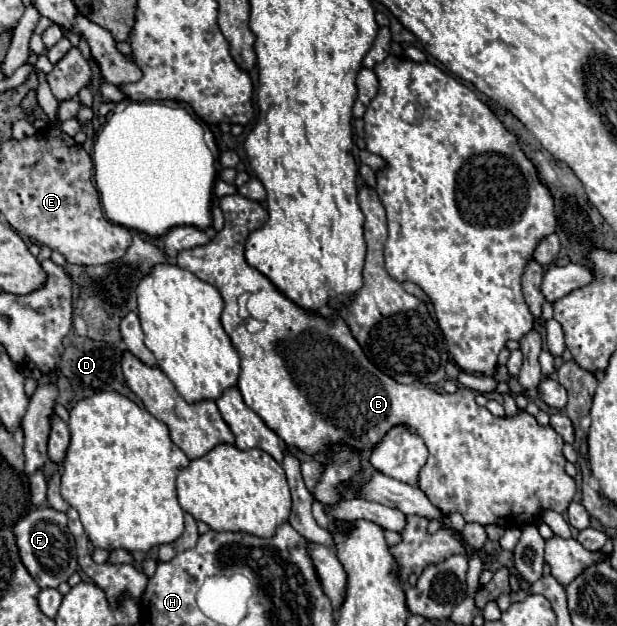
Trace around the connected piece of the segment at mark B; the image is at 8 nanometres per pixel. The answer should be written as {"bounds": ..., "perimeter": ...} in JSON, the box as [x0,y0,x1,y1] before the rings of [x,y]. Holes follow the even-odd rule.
{"bounds":[177,195,577,527],"perimeter":[[[227,195],[221,197],[221,211],[225,215],[225,227],[213,237],[213,241],[209,241],[209,245],[181,251],[177,257],[177,265],[219,289],[225,301],[221,321],[241,359],[237,387],[245,403],[289,447],[297,447],[307,455],[327,453],[335,443],[353,447],[357,451],[367,451],[373,449],[389,429],[405,425],[427,445],[429,456],[423,471],[419,473],[419,487],[429,497],[429,501],[441,509],[441,513],[461,513],[467,523],[493,523],[501,527],[519,527],[521,523],[535,521],[545,509],[565,513],[577,487],[575,481],[565,473],[565,457],[561,453],[563,441],[551,427],[537,425],[535,417],[525,411],[515,417],[493,417],[487,407],[479,407],[475,403],[473,391],[465,387],[457,389],[457,393],[453,395],[441,395],[431,387],[421,385],[419,381],[411,385],[397,383],[395,379],[379,371],[373,363],[369,363],[367,355],[351,335],[339,311],[335,311],[335,315],[327,319],[319,313],[301,309],[289,297],[285,297],[261,271],[247,265],[243,255],[247,235],[267,221],[267,209],[261,203],[241,195]],[[241,293],[253,295],[253,299],[249,299],[251,317],[265,321],[265,329],[261,329],[259,333],[249,333],[243,319],[237,315],[237,297]]]}

